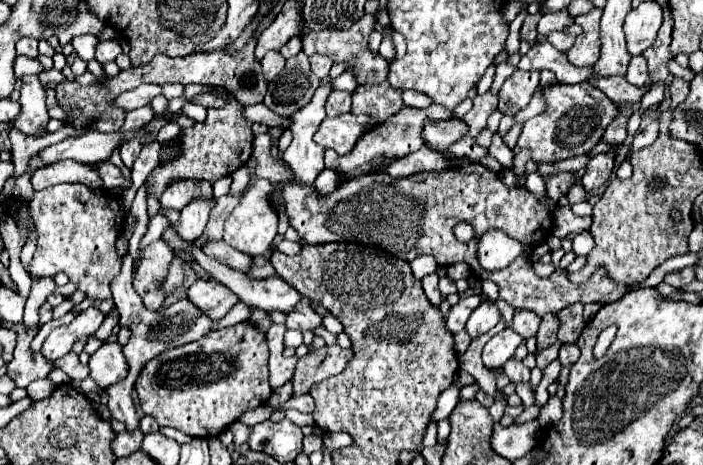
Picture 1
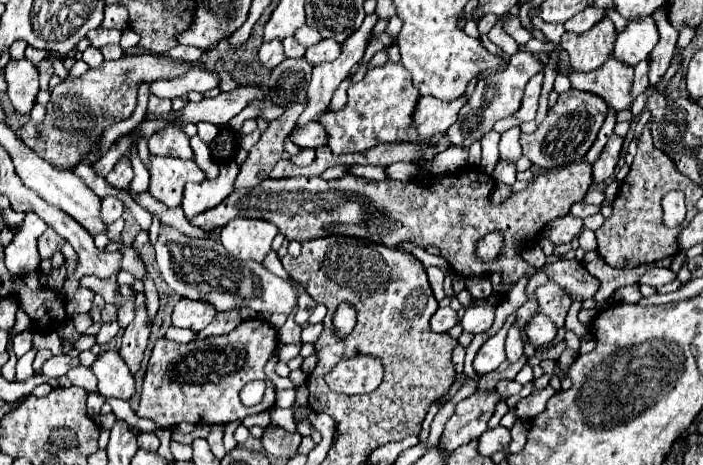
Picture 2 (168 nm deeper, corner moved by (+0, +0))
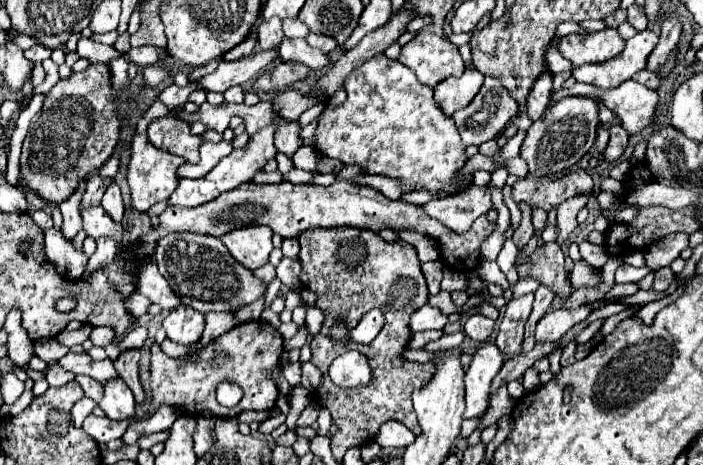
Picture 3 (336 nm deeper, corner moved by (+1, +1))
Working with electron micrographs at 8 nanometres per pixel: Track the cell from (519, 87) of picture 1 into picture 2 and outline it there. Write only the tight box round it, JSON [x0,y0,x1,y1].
[517,73,543,121]

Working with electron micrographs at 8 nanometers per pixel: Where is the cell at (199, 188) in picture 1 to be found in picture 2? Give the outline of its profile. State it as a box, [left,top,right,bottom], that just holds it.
[149,155,205,207]

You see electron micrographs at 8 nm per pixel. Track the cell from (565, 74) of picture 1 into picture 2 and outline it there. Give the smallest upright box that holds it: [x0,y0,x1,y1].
[449,51,543,147]

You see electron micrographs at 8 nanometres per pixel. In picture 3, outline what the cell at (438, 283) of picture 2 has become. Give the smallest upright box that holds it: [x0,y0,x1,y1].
[422,262,444,294]

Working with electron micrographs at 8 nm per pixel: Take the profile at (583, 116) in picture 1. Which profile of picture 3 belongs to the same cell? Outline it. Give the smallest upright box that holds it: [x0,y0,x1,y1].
[520,98,598,176]

